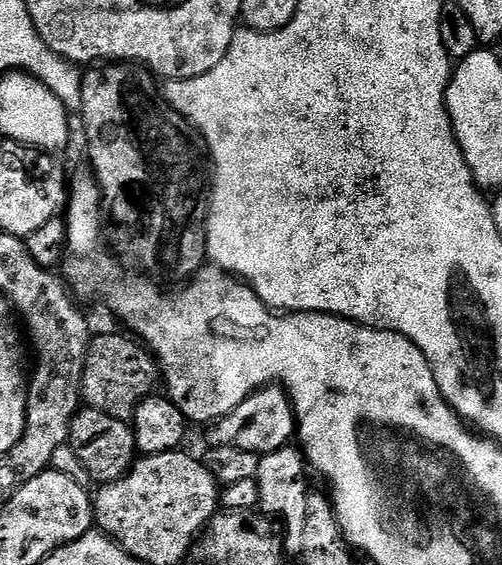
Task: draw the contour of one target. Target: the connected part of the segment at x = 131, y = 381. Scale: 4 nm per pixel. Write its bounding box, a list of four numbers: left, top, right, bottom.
[81,334,161,421]

